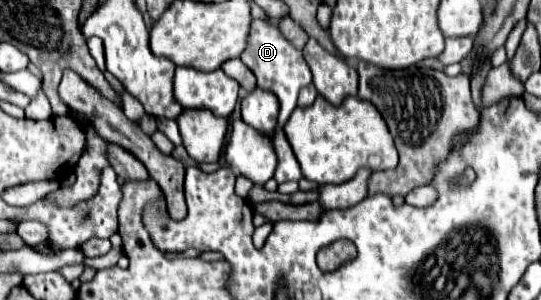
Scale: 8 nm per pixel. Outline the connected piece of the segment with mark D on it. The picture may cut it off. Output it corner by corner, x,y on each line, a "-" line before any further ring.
253,19
251,29
249,29
249,39
247,47
241,53
241,61
255,73
257,77
257,87
273,91
281,103
281,113
279,113
279,125
283,127
293,109
297,107
297,99
301,87
307,87
311,83
311,71
301,55
299,49
295,49
279,31
277,23
271,19

